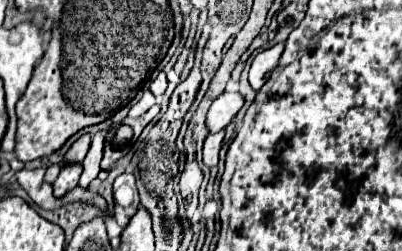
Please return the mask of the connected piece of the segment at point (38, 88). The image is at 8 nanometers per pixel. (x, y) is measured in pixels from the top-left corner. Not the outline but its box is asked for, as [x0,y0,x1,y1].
[16,26,102,162]

